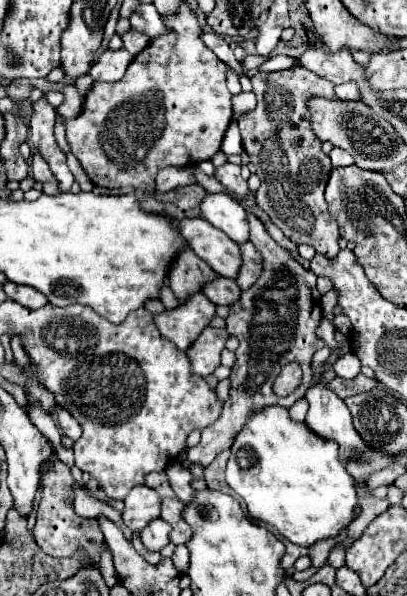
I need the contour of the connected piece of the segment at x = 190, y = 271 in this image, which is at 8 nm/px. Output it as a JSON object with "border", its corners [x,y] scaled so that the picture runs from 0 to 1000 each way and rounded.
{"border":[[[452,418],[418,448],[413,478],[442,508],[457,508],[501,478],[531,468],[531,458],[472,418]]]}

